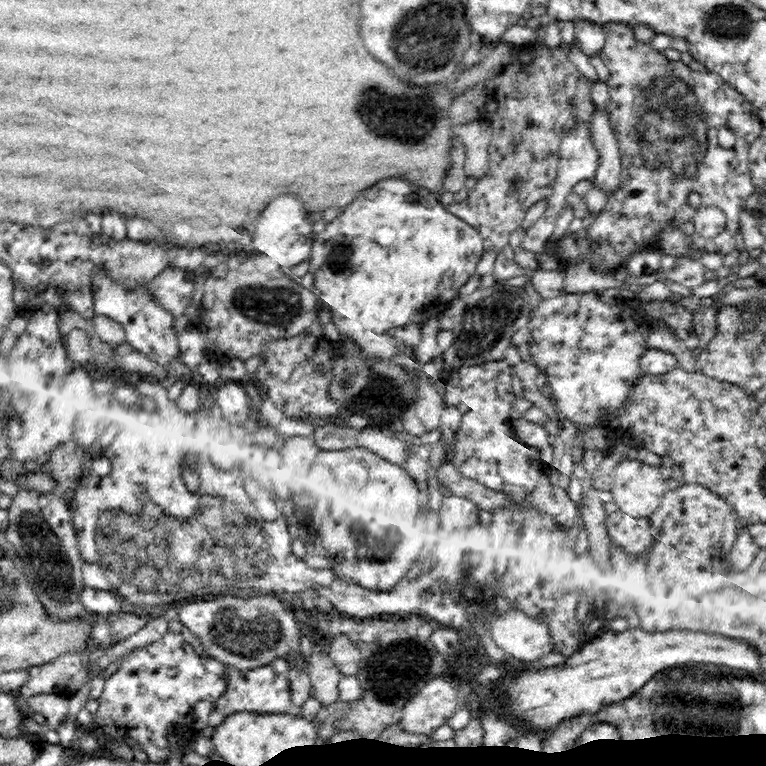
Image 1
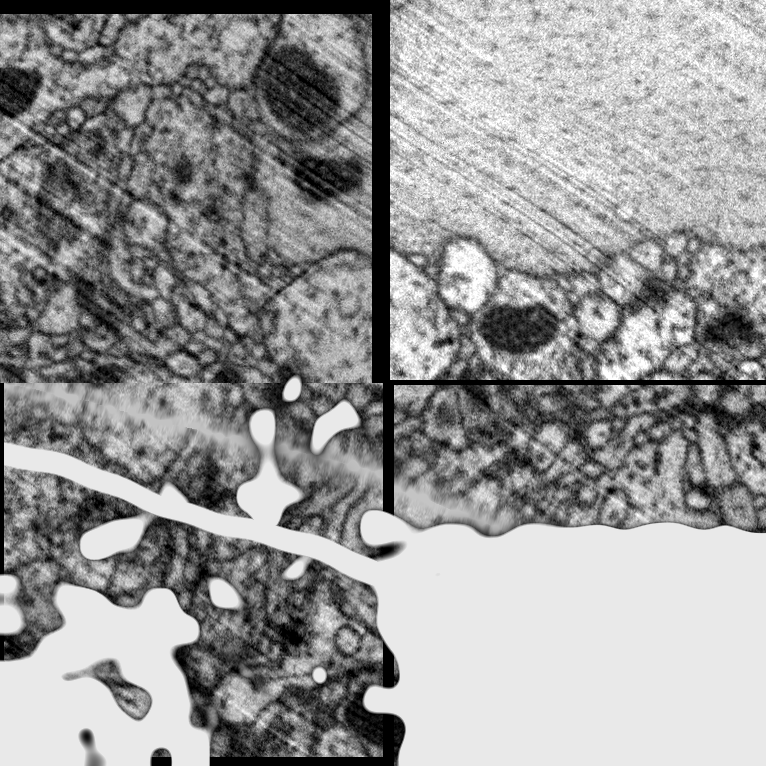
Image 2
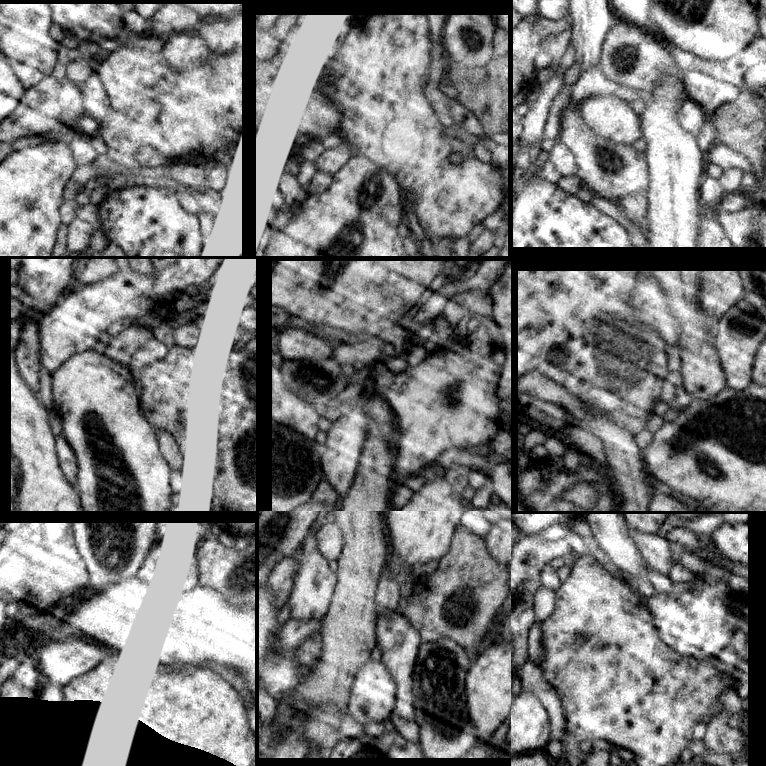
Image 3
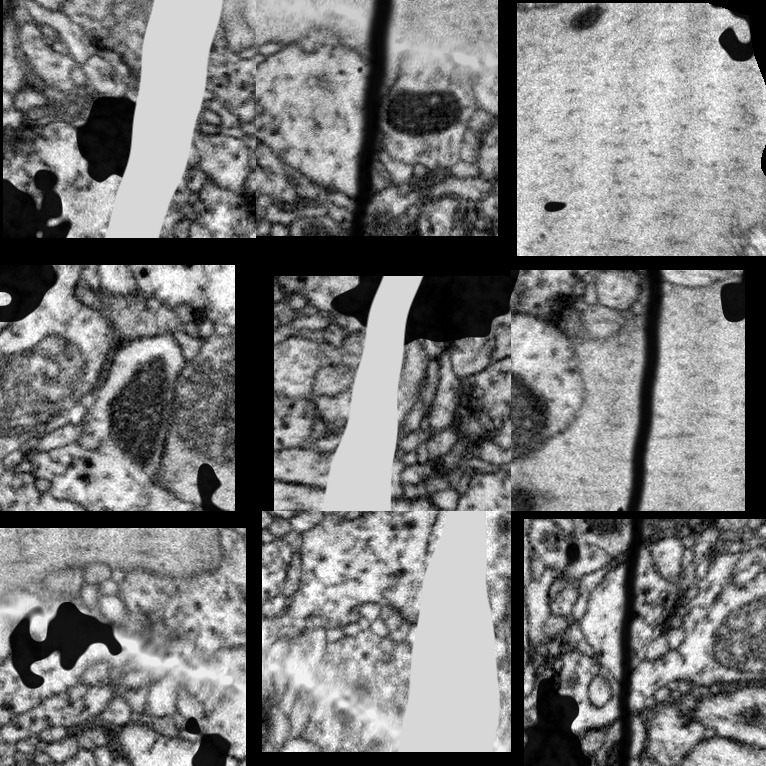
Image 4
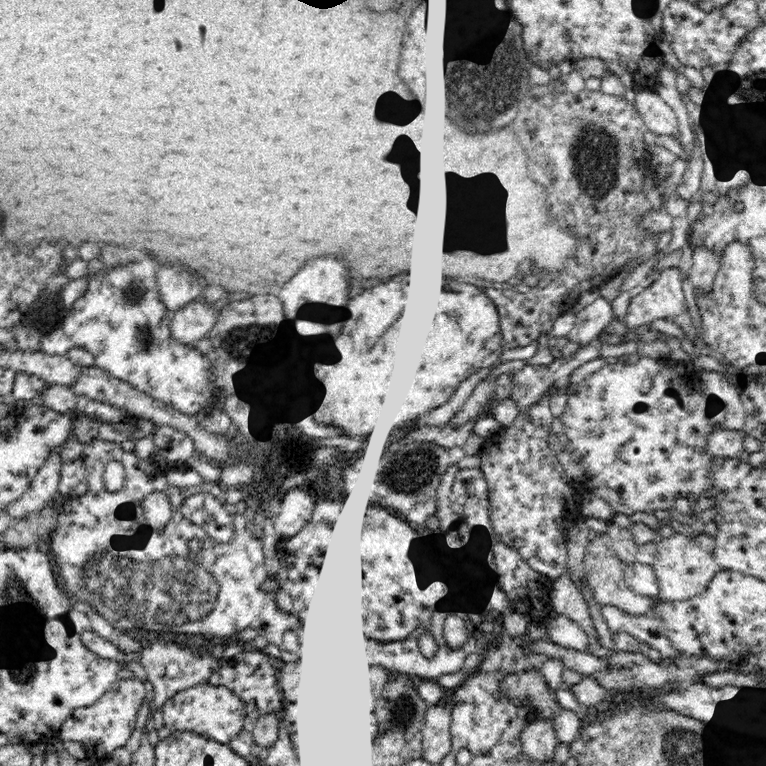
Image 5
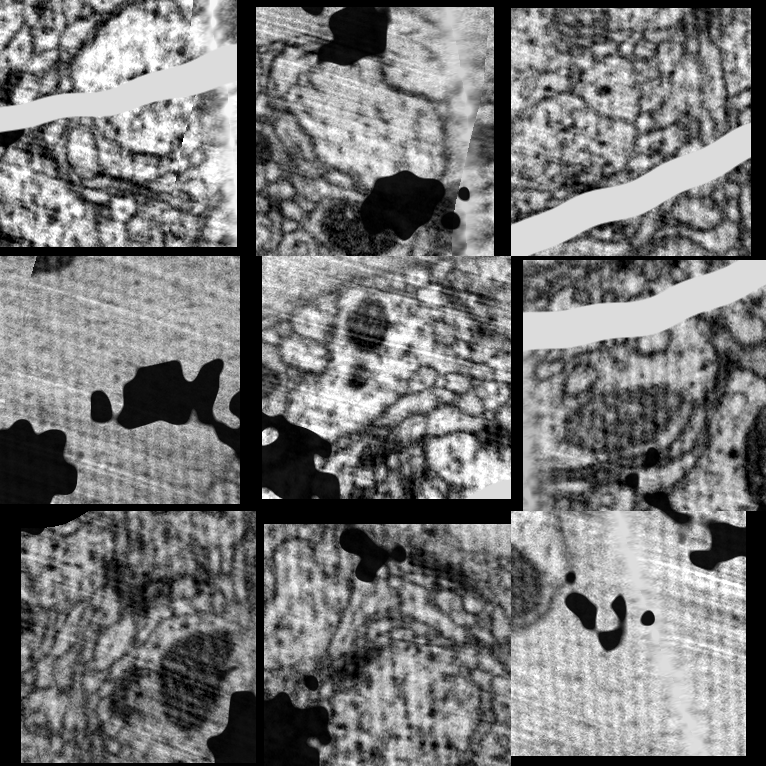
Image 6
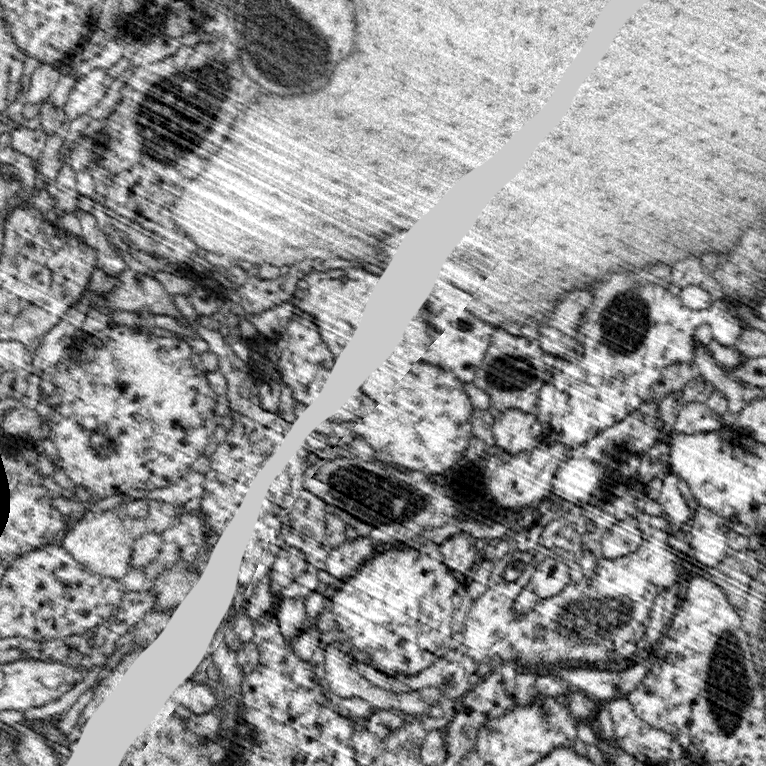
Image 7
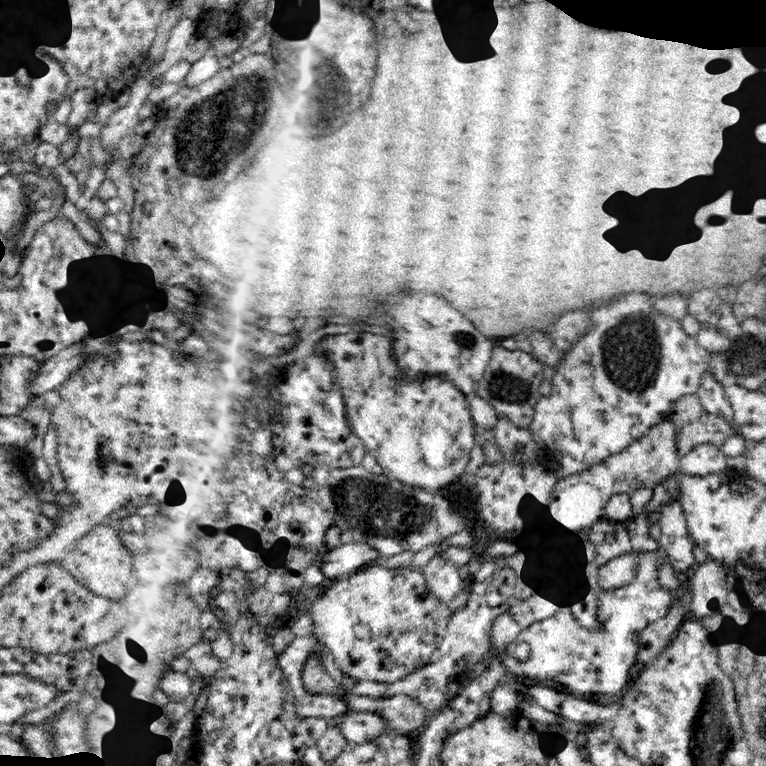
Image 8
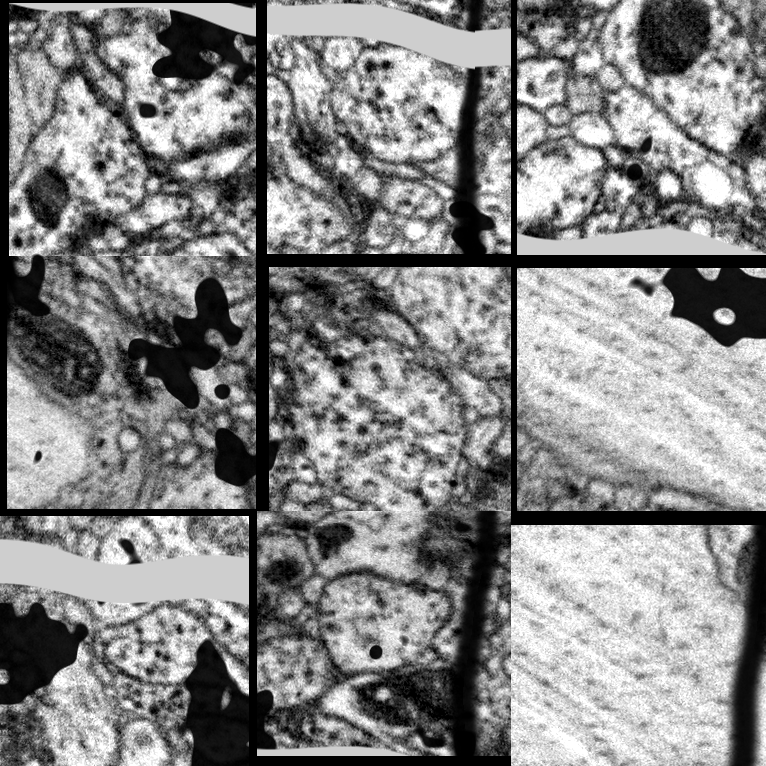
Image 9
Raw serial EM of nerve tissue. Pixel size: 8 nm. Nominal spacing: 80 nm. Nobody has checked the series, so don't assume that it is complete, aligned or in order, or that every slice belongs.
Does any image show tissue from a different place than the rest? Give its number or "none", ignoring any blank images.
3

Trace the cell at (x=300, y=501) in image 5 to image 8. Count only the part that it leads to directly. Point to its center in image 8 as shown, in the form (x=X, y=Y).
(x=440, y=577)

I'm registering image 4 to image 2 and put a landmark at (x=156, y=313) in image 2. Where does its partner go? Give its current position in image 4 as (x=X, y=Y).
(x=73, y=75)

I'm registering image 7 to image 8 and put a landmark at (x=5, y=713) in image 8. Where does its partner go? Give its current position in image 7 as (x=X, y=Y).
(x=16, y=701)

